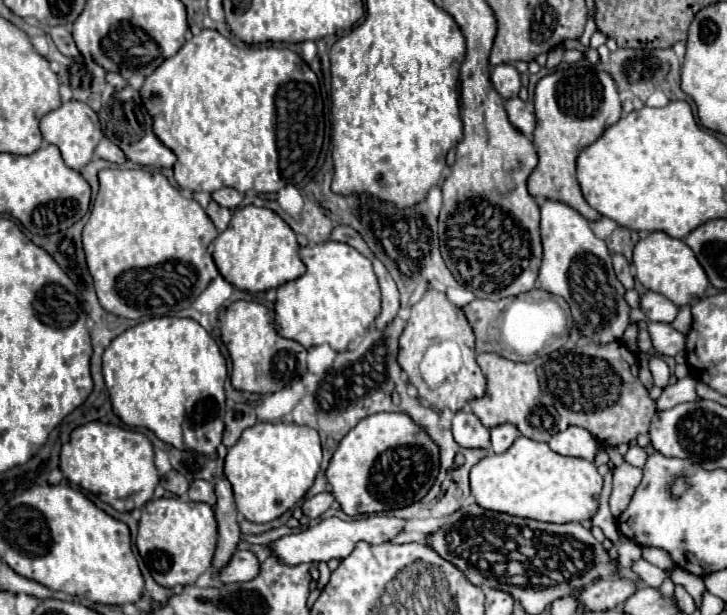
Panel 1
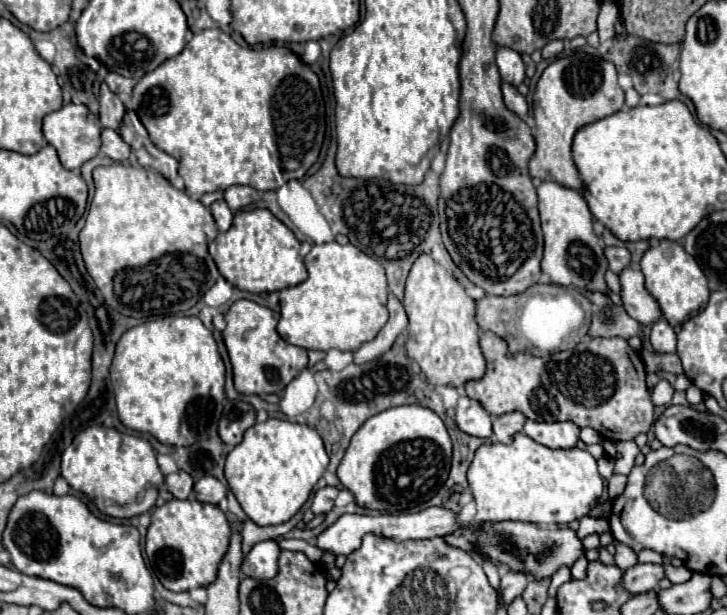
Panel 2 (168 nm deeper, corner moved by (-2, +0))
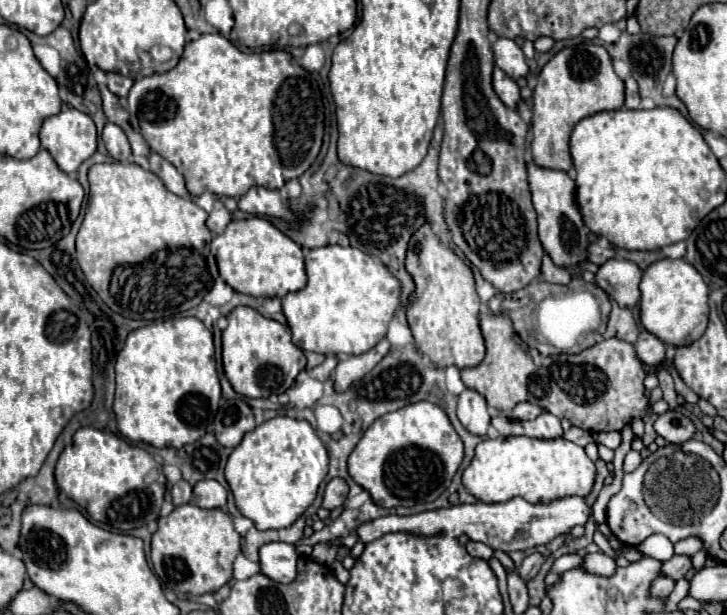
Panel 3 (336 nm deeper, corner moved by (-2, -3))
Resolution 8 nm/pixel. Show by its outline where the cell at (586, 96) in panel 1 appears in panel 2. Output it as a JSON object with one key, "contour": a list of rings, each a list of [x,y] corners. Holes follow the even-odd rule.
{"contour":[[[575,51],[569,57],[555,59],[541,75],[533,95],[533,117],[537,123],[537,151],[529,161],[529,173],[539,181],[555,181],[563,187],[581,191],[583,183],[573,165],[571,143],[575,133],[595,121],[601,121],[623,109],[625,93],[617,83],[615,65],[605,59]]]}

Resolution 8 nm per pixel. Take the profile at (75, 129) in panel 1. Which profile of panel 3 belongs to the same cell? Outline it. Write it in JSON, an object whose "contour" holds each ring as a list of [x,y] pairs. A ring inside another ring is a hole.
{"contour":[[[65,108],[59,114],[47,118],[41,126],[39,138],[41,138],[41,146],[53,156],[57,166],[67,174],[77,172],[77,168],[97,150],[95,122],[91,120],[91,116],[87,116],[75,108]]]}

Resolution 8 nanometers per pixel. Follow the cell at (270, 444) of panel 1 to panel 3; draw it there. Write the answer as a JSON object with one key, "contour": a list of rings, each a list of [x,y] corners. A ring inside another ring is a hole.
{"contour":[[[277,416],[243,436],[243,442],[231,452],[225,466],[225,480],[235,496],[235,506],[243,516],[251,518],[259,530],[289,528],[315,500],[317,488],[327,476],[329,456],[321,438],[315,434],[307,420],[295,420],[289,416]]]}

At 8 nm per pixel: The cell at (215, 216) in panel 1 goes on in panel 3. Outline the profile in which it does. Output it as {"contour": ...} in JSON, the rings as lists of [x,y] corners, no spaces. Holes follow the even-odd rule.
{"contour":[[[215,200],[213,210],[211,210],[211,214],[209,214],[207,222],[205,222],[207,228],[209,228],[213,234],[223,234],[229,222],[231,222],[231,212],[223,206],[221,200]]]}

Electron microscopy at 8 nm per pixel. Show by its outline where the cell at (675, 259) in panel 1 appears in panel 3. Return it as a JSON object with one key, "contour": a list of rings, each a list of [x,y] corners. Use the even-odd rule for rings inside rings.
{"contour":[[[659,260],[651,264],[641,280],[641,324],[647,332],[657,336],[663,344],[687,346],[701,338],[707,328],[709,288],[699,272],[687,260]]]}

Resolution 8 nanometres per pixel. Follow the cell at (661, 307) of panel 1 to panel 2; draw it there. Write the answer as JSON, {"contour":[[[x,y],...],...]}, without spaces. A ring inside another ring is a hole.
{"contour":[[[627,267],[621,275],[621,299],[625,311],[643,327],[653,325],[661,317],[661,307],[643,285],[643,273]]]}

